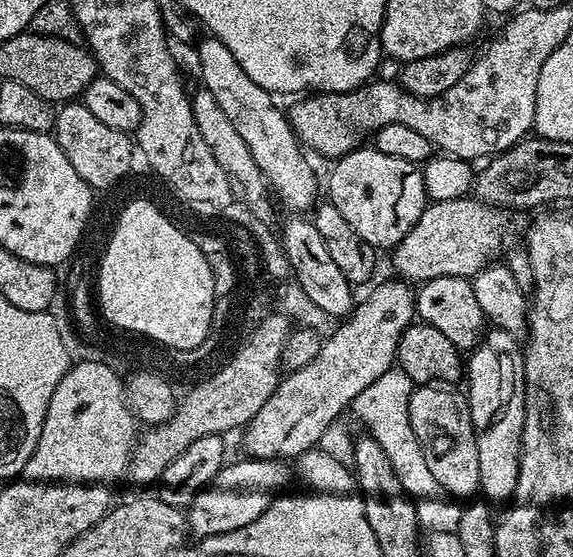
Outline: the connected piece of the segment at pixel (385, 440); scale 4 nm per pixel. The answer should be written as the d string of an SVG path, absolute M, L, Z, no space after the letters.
M392 368L383 372L355 396L351 413L365 425L364 429L372 438L379 440L379 448L387 452L387 460L391 460L391 468L395 468L399 484L403 484L406 495L417 503L417 525L422 531L457 533L461 506L449 497L439 480L435 480L435 475L427 469L427 460L423 460L423 448L419 448L419 440L415 440L415 432L411 432L409 401L414 389L415 383L411 376L407 376L407 372Z

